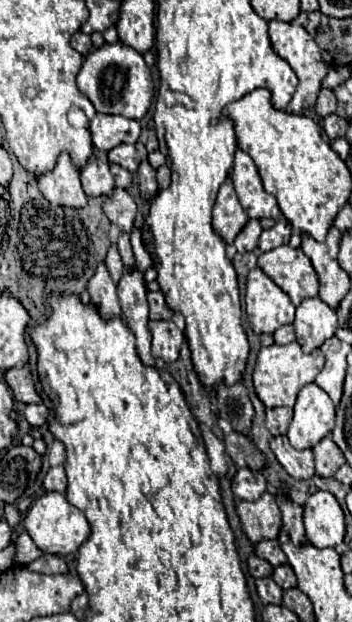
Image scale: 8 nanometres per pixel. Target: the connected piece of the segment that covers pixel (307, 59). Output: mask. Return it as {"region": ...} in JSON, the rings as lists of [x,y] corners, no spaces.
{"region":[[[270,21],[270,41],[274,51],[288,61],[288,65],[294,69],[294,73],[298,75],[300,83],[298,89],[290,101],[290,105],[286,107],[288,113],[302,113],[308,107],[314,107],[318,91],[322,89],[322,79],[326,77],[326,73],[330,71],[330,65],[322,59],[320,55],[320,47],[316,45],[316,41],[308,35],[308,31],[296,23],[284,23],[284,21]]]}

